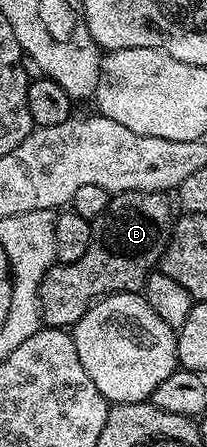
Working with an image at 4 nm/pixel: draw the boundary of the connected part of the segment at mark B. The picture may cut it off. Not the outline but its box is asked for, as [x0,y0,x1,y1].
[38,192,172,328]

